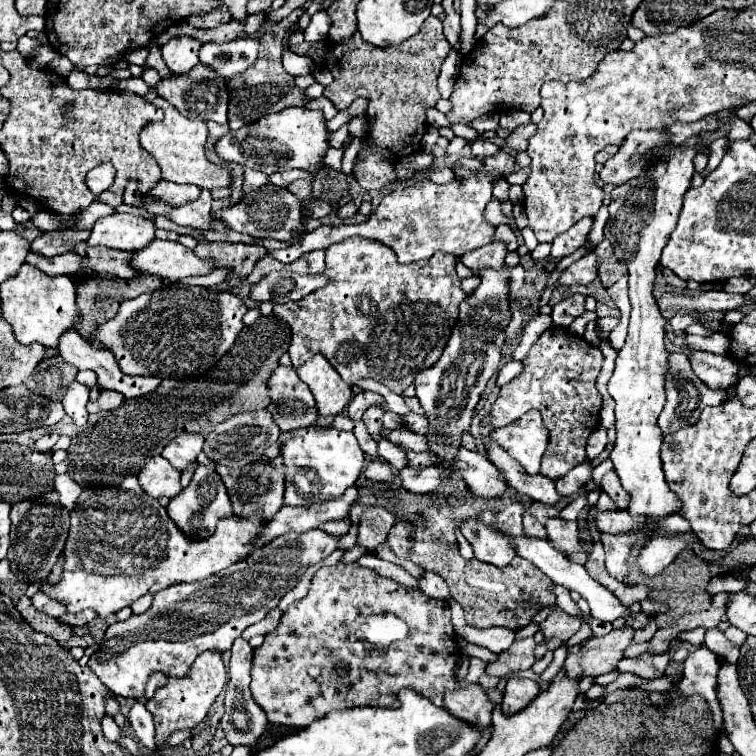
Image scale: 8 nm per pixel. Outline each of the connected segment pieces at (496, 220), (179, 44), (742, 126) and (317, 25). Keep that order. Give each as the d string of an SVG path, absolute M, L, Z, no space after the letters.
M492 199L486 206L484 212L483 212L484 219L494 225L495 227L499 226L500 224L508 224L510 228L512 228L512 231L514 232L518 245L523 245L524 240L521 235L521 231L518 229L515 221L513 219L510 219L509 217L506 217L501 209L499 201L496 199Z
M176 36L170 42L166 42L160 50L162 50L162 58L166 66L174 74L184 74L198 64L200 48L202 48L200 40L192 36Z
M737 116L727 118L727 122L731 130L731 134L729 133L728 139L731 141L748 139L748 137L754 134L754 130L750 124L741 120Z
M316 12L310 18L310 24L308 24L306 32L304 32L304 40L306 42L322 42L328 36L328 28L330 28L328 14L326 12Z

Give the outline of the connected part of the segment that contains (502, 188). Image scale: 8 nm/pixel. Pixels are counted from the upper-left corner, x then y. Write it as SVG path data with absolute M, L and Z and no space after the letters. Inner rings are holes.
M496 178L496 180L492 180L492 186L494 186L494 198L498 198L500 202L508 198L508 188L510 188L510 184L508 184L506 180Z

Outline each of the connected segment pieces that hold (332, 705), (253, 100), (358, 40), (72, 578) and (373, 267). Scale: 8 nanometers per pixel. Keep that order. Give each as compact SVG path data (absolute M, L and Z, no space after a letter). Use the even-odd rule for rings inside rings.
M338 562L334 566L322 566L312 576L308 594L288 606L278 628L264 636L262 646L254 648L250 690L256 704L266 712L270 724L304 728L332 710L362 706L394 708L398 704L396 694L402 688L412 688L422 696L428 696L436 706L442 706L444 692L458 686L454 678L456 660L458 652L454 642L454 626L450 622L450 608L444 600L428 598L418 588L410 590L392 578L376 574L372 568ZM356 620L404 620L408 624L408 636L396 642L396 648L390 646L380 656L364 656L358 662L350 662L356 656L348 650L348 626L352 626ZM310 666L318 666L322 670L322 676L310 678Z
M282 20L278 24L262 24L260 26L260 52L252 68L248 68L242 74L236 74L228 80L230 88L230 108L228 108L228 120L230 128L238 130L244 124L250 124L252 120L258 120L260 116L266 116L270 112L280 112L286 106L308 106L312 98L304 94L304 88L296 86L294 76L290 76L282 66L282 50L286 36L290 32L292 24L290 20Z
M428 16L420 32L400 46L380 48L364 42L358 32L340 46L328 46L324 64L334 76L334 86L328 88L330 100L338 108L346 108L358 96L368 98L368 138L376 142L378 150L364 158L358 156L354 164L354 176L364 190L378 190L396 178L394 166L384 162L384 148L388 148L396 158L406 156L416 144L416 136L426 130L426 108L434 106L440 98L436 80L446 54L448 42L444 38L442 22L436 16Z
M100 486L100 488L82 488L82 496L78 498L74 510L70 512L72 530L68 534L66 546L62 550L62 576L58 582L50 582L48 578L40 580L40 590L52 596L54 600L62 602L68 612L80 612L80 610L94 610L98 616L106 618L122 610L124 606L130 606L134 600L138 600L144 594L156 594L172 584L178 582L200 582L230 564L242 560L248 556L250 544L260 532L262 520L258 516L238 518L228 516L218 522L216 532L206 540L188 540L176 524L166 516L166 508L152 496L148 496L144 490L132 492L132 490L120 490L118 486Z
M352 236L332 244L326 250L324 272L332 280L328 288L320 288L298 302L278 304L274 314L292 326L288 354L296 368L312 358L312 354L322 352L350 386L356 386L360 378L374 378L392 392L402 394L414 382L418 372L440 360L444 346L458 324L458 306L468 298L460 286L460 278L456 276L456 256L436 252L424 262L404 266L388 246L362 236Z

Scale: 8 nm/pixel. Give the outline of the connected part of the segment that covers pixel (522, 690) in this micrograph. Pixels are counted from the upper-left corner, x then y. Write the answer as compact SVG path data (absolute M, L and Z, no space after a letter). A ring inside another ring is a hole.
M510 676L508 682L506 682L504 698L502 698L504 714L510 716L512 712L518 712L518 708L528 706L530 700L536 698L536 692L540 692L540 688L538 688L538 684L534 680Z

